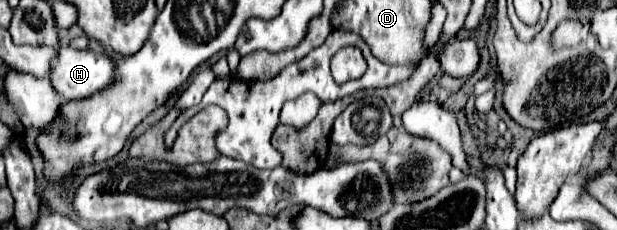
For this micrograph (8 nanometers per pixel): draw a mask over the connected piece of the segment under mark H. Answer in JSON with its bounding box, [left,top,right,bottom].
[47,46,113,100]

